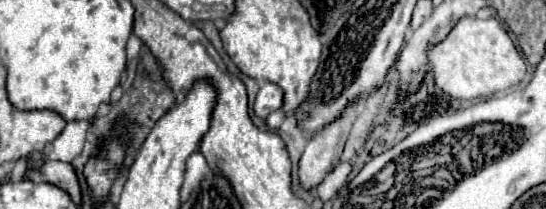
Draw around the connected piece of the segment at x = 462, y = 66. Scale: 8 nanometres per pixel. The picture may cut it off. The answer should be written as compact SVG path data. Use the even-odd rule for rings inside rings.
M463 17L451 29L447 39L429 51L429 63L433 67L437 87L457 99L477 99L505 91L517 85L527 71L523 57L501 23L497 19L481 21L477 17Z

